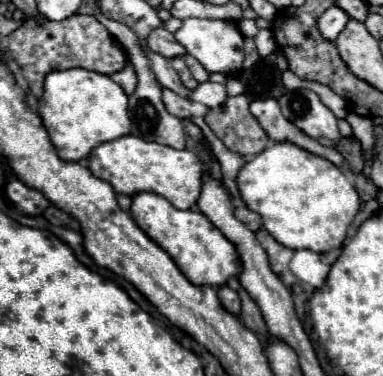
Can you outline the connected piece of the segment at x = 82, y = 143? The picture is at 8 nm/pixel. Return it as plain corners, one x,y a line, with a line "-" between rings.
66,69
50,73
44,81
44,95
38,113
48,129
50,141
64,161
80,161
100,143
130,133
128,95
108,75
88,69

